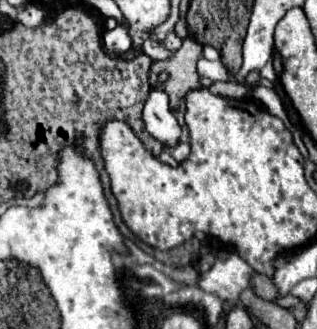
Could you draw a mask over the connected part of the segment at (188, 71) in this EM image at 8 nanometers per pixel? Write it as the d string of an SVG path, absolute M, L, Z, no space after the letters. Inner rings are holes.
M184 39L184 45L180 51L176 51L170 59L156 61L152 65L152 77L150 87L154 87L154 73L166 73L168 79L164 81L164 91L170 97L170 107L176 109L178 101L192 89L198 89L198 73L196 73L196 61L202 55L202 45L194 39Z

